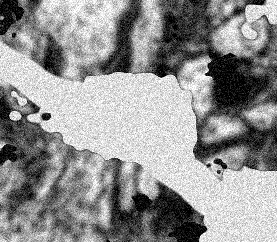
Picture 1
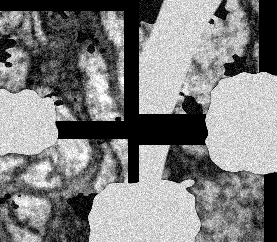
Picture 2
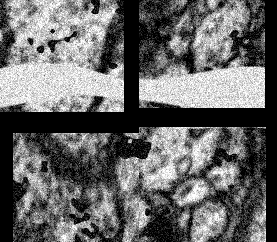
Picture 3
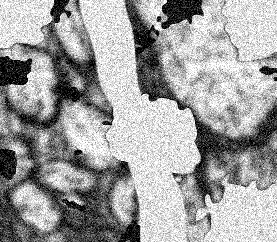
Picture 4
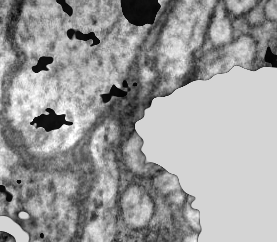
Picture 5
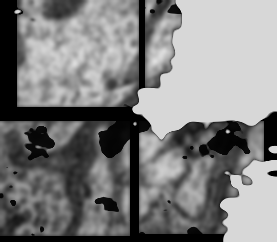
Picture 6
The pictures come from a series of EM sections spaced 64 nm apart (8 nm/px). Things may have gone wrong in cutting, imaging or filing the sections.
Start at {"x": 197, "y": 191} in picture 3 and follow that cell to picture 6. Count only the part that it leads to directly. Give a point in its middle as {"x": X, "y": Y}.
{"x": 171, "y": 165}

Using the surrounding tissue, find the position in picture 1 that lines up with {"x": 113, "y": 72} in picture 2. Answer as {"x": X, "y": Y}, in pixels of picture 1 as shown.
{"x": 123, "y": 41}

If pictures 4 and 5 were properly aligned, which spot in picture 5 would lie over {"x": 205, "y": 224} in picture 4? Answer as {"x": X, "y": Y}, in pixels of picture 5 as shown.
{"x": 96, "y": 225}

